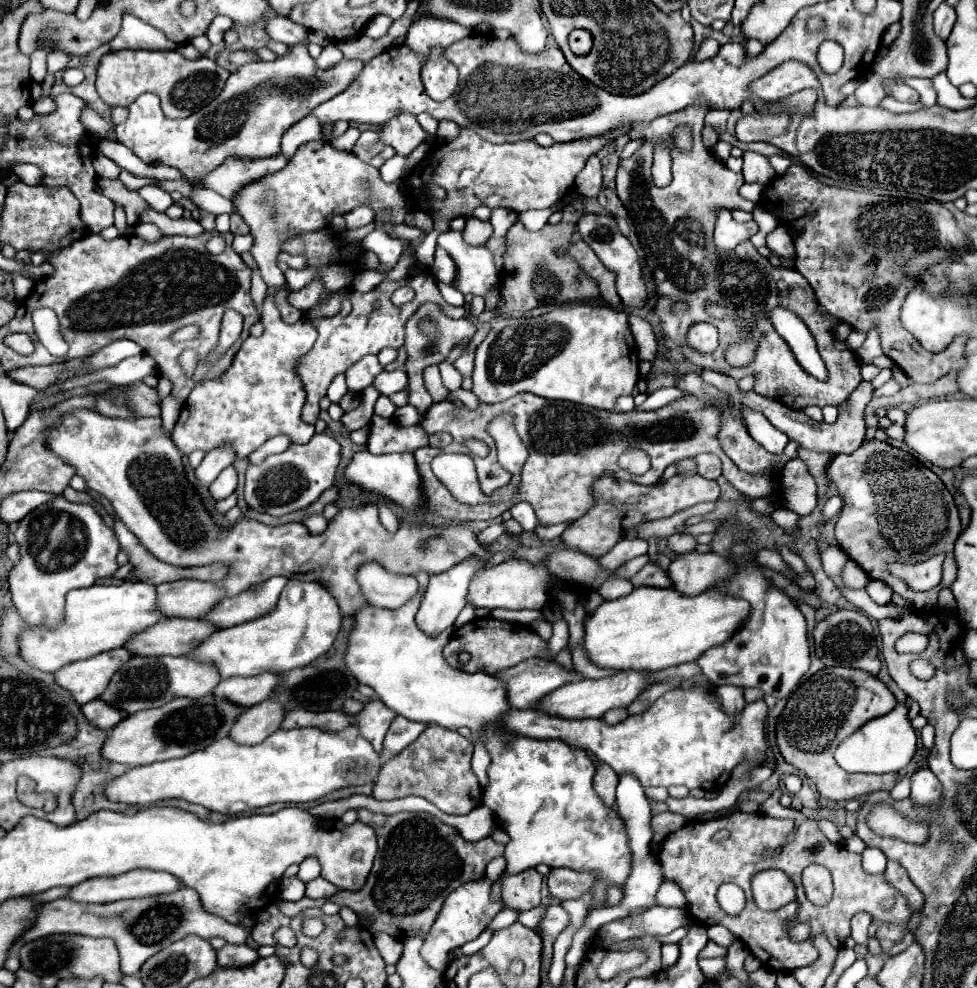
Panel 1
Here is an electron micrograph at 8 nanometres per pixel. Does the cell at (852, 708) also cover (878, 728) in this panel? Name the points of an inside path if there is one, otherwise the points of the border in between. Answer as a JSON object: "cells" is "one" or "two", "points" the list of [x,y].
{"cells":"two","points":[[837,747],[846,737],[858,731],[860,727],[869,723],[872,719],[877,719],[893,711],[896,708],[897,702]]}

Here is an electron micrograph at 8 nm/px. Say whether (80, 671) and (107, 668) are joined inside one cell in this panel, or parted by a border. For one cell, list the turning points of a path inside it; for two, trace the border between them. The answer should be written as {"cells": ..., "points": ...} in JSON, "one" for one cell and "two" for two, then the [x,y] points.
{"cells":"one","points":[[94,665]]}

